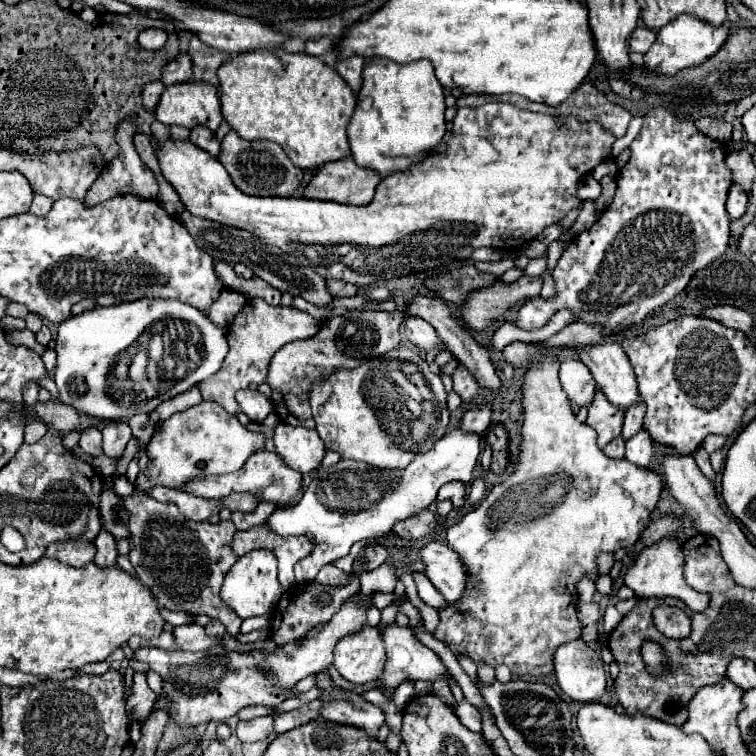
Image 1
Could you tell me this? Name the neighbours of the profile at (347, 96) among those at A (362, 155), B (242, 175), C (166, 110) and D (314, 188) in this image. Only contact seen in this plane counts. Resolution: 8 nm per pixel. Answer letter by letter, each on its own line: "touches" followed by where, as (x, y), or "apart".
A: touches (348, 124)
B: touches (271, 140)
C: touches (220, 105)
D: touches (333, 161)

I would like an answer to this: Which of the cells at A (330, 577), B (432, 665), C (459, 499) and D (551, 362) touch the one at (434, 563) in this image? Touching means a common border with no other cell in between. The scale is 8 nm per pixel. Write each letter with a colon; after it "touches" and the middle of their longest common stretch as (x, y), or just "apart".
A: apart
B: apart
C: apart
D: touches (466, 569)

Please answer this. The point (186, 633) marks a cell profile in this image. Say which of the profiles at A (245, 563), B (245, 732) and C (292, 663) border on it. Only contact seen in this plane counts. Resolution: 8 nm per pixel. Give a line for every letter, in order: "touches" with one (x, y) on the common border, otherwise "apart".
A: apart
B: apart
C: touches (197, 651)

